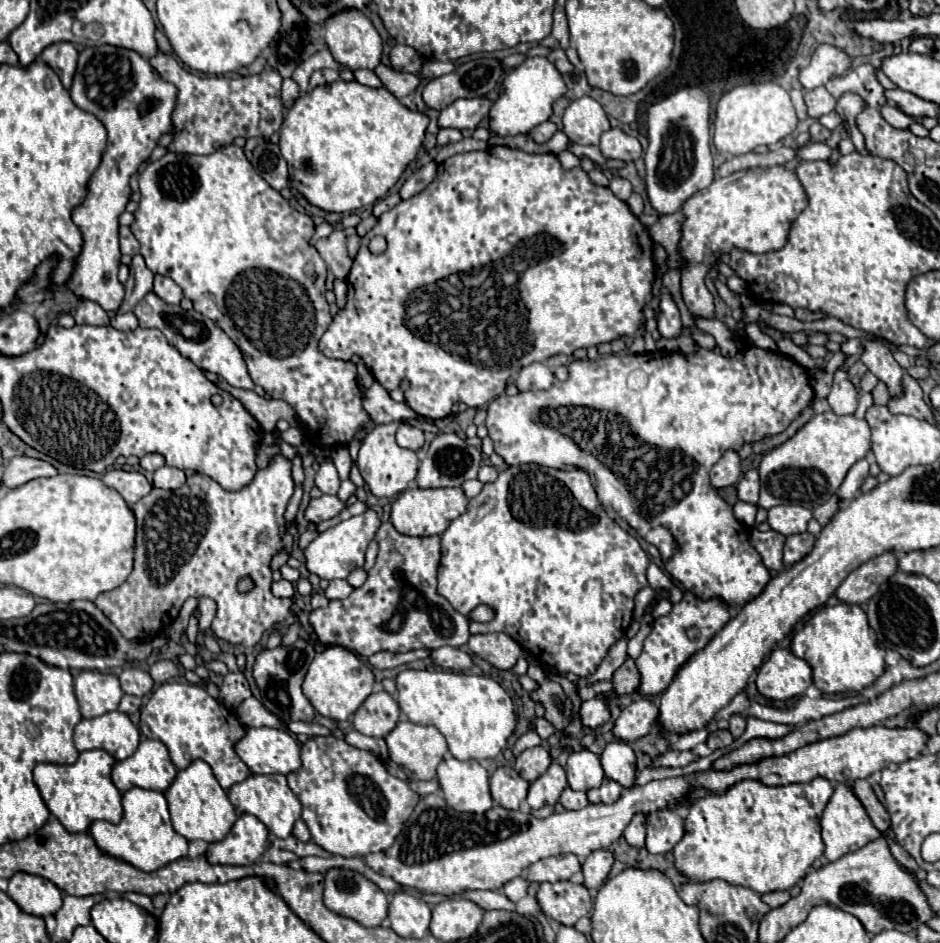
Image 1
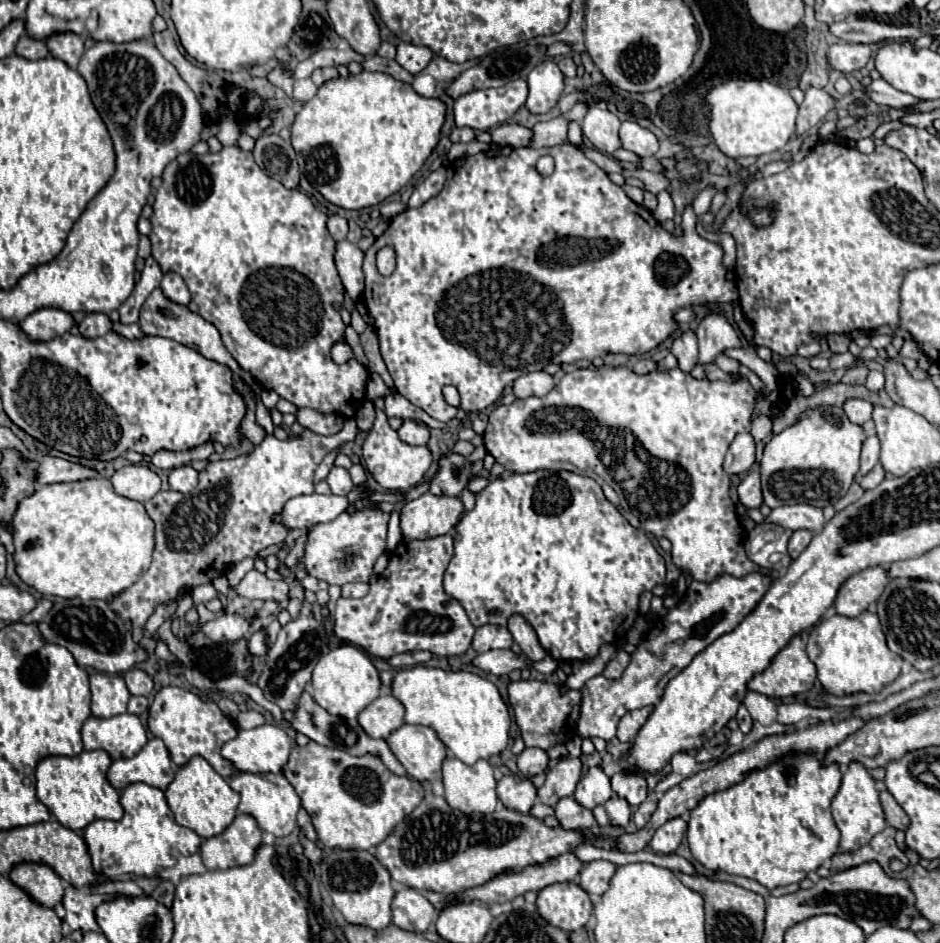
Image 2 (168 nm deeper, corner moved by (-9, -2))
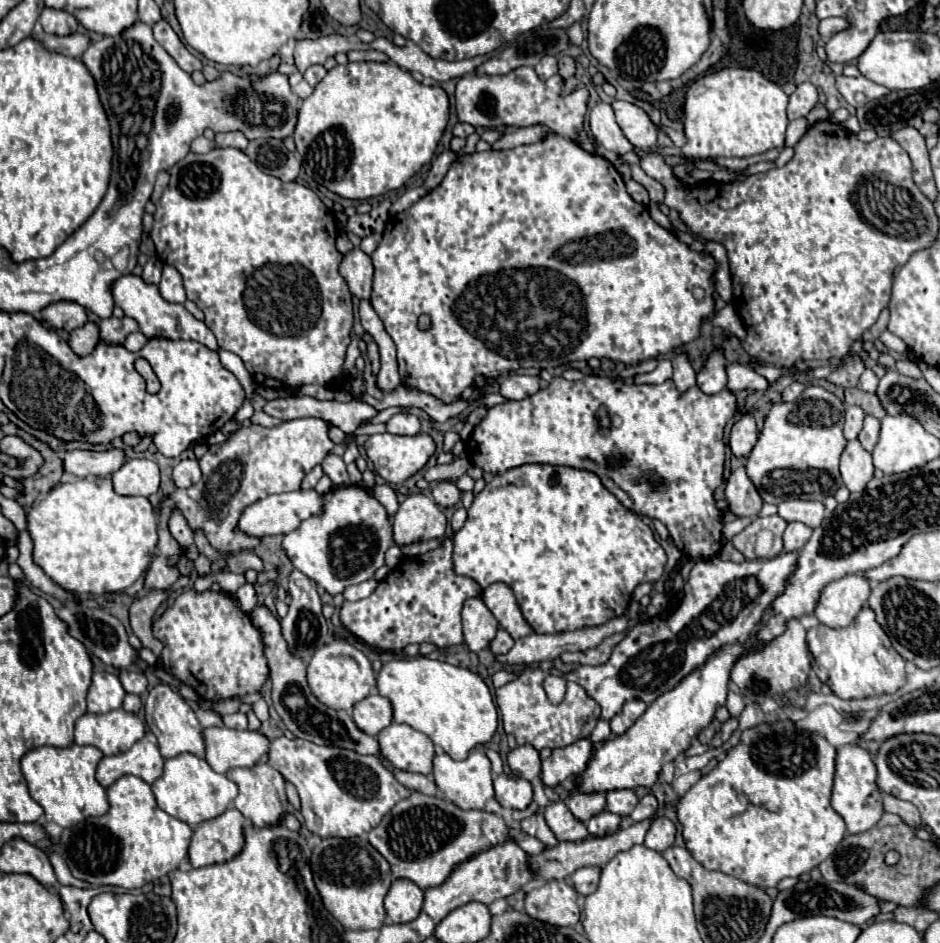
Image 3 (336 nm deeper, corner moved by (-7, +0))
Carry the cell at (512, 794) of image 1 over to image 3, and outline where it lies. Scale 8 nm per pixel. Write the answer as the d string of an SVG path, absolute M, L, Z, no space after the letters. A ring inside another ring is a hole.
M499 775L495 781L495 799L507 809L525 809L533 801L533 787L527 779Z

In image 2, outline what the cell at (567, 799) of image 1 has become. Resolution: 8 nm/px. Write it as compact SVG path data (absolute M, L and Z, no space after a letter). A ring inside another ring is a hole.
M573 797L559 799L559 803L555 805L555 817L563 829L573 829L573 831L589 829L595 823L593 813L581 807Z

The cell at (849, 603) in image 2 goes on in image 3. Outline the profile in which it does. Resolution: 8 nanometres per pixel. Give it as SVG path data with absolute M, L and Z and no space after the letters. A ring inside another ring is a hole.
M863 573L845 575L843 579L837 579L823 589L819 605L815 607L813 615L823 625L829 625L833 629L847 627L863 609L869 595L871 583Z

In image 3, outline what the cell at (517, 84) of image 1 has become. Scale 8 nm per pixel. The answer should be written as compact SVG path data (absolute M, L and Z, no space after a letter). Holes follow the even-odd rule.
M553 55L543 57L543 61L539 61L539 65L535 65L535 73L539 75L539 79L549 79L551 75L557 73L557 59Z

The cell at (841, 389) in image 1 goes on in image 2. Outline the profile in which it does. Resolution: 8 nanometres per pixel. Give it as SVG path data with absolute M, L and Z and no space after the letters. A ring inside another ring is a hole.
M849 399L845 405L843 405L847 417L851 423L855 425L863 425L865 421L871 419L871 411L873 411L873 405L863 401L863 399Z

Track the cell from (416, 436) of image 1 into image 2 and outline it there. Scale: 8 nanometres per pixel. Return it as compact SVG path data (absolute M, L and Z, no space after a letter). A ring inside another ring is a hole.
M405 419L403 425L397 429L397 435L399 435L401 441L405 441L409 445L427 445L427 441L429 441L429 427L425 423Z

